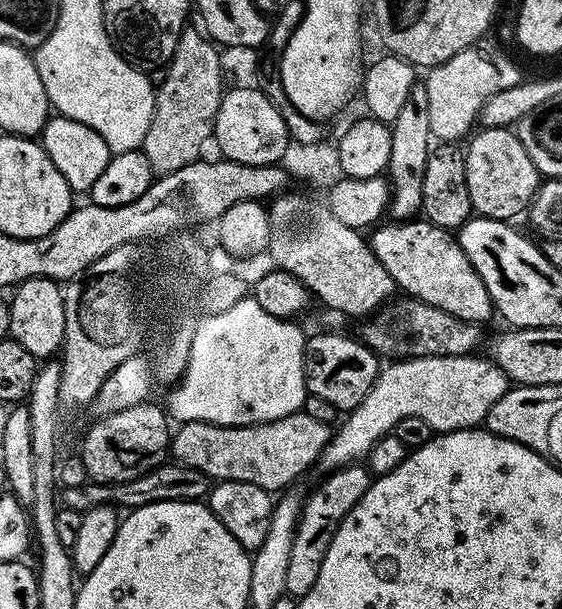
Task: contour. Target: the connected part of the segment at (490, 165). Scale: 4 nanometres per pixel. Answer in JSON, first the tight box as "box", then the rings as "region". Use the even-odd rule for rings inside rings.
{"box":[464,127,542,222],"region":[[[484,127],[480,131],[467,142],[469,145],[464,149],[466,188],[470,191],[470,203],[479,216],[511,222],[516,219],[512,217],[531,206],[542,184],[542,174],[511,128]]]}

